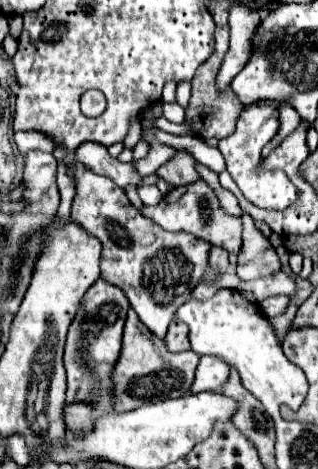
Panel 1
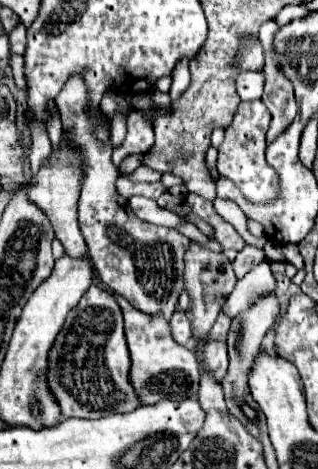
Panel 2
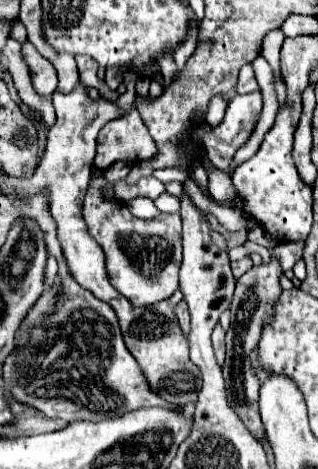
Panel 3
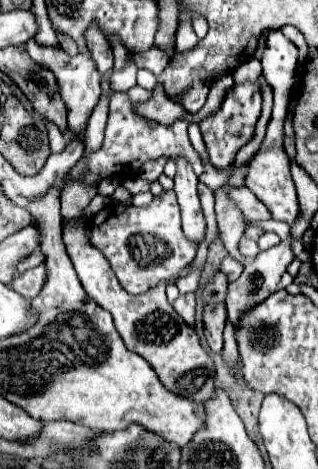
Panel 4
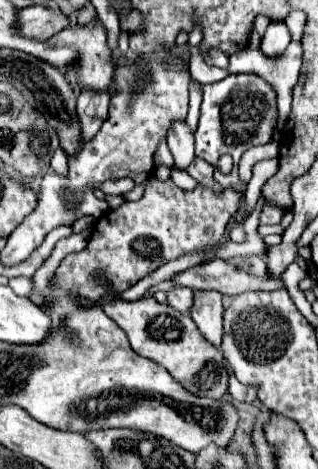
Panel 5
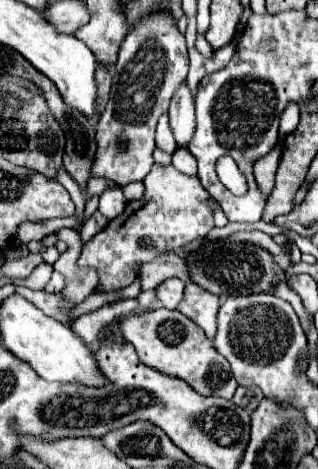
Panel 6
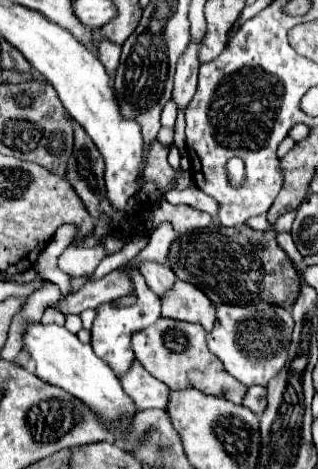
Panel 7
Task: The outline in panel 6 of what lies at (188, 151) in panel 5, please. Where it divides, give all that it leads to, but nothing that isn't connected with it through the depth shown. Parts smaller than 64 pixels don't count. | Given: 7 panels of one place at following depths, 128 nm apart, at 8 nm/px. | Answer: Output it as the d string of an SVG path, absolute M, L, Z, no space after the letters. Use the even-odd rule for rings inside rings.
M186 82L180 84L176 96L172 96L168 114L176 142L180 146L188 146L188 142L192 140L192 132L196 128L196 120L194 120L194 96Z

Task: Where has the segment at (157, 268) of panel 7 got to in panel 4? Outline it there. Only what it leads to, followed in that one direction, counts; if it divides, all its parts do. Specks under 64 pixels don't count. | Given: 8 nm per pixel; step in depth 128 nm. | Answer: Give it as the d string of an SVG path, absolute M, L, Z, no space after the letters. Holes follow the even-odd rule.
M194 294L178 296L172 306L174 306L174 310L186 320L186 324L194 326L194 314L196 314L196 296L194 296Z

